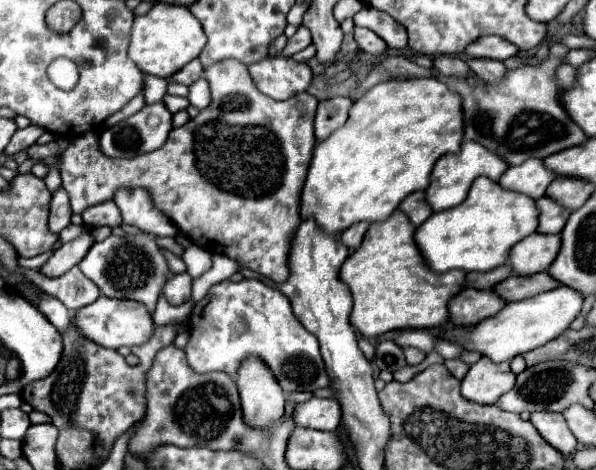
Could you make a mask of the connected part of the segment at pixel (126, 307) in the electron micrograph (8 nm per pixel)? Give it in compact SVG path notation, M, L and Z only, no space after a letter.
M100 296L94 304L88 304L76 310L72 320L74 320L76 330L80 330L80 336L104 348L120 348L120 346L132 348L132 346L144 344L154 330L152 316L146 312L142 304L132 302L132 300L112 300L106 296Z

